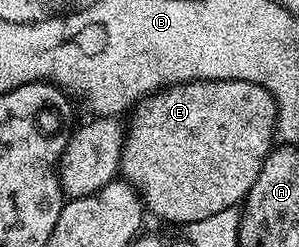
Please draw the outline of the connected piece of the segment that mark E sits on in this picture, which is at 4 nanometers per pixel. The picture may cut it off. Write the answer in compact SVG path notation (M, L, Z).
M201 80L200 82L178 82L175 86L164 86L155 94L149 94L135 103L130 111L129 119L125 126L123 139L123 151L119 161L119 169L122 177L130 182L139 192L144 207L155 218L163 222L179 222L186 224L197 220L207 219L210 215L216 215L225 209L238 207L247 197L249 188L253 188L253 180L257 180L257 172L261 172L261 164L265 164L268 154L273 149L275 142L275 121L277 120L277 108L273 96L261 88L261 84L249 84L245 80Z

